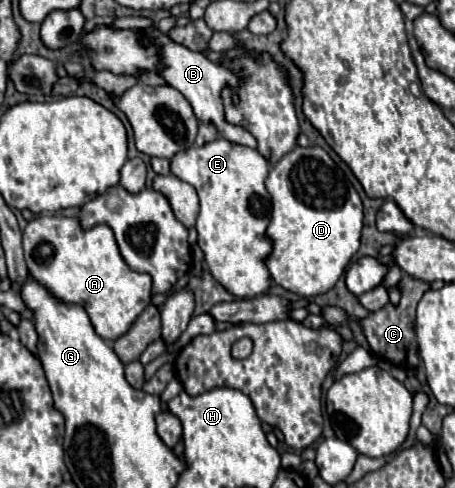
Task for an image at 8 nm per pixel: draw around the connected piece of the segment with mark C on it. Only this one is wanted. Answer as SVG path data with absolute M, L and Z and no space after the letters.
M403 276L399 282L399 290L401 290L399 304L387 302L381 310L371 312L369 316L359 320L361 330L367 338L373 354L379 360L389 362L391 366L397 366L403 370L415 370L419 366L421 358L419 358L419 348L417 348L417 338L415 338L415 308L427 288L429 288L429 284L425 284L421 280L413 280L411 276Z

